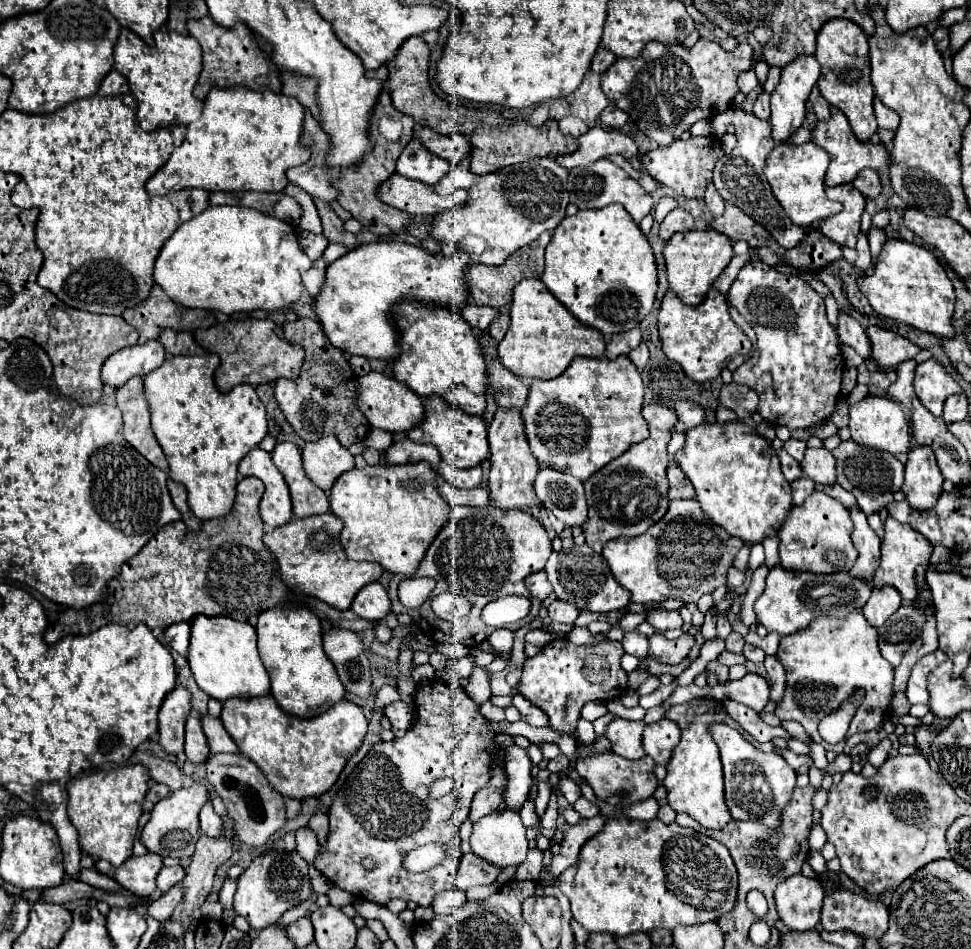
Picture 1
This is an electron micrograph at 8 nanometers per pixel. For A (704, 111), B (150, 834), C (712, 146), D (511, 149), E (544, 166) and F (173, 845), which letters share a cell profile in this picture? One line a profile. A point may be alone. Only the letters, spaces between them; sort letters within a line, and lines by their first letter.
A
B F
C
D
E

